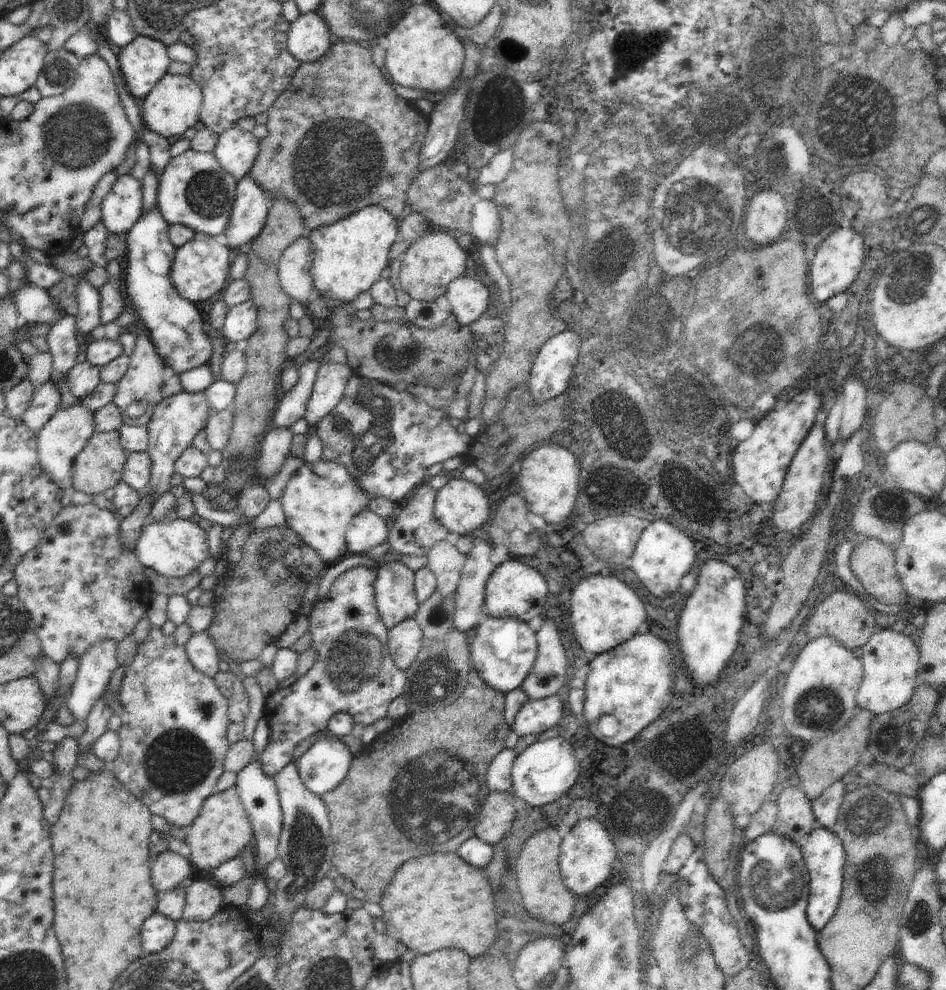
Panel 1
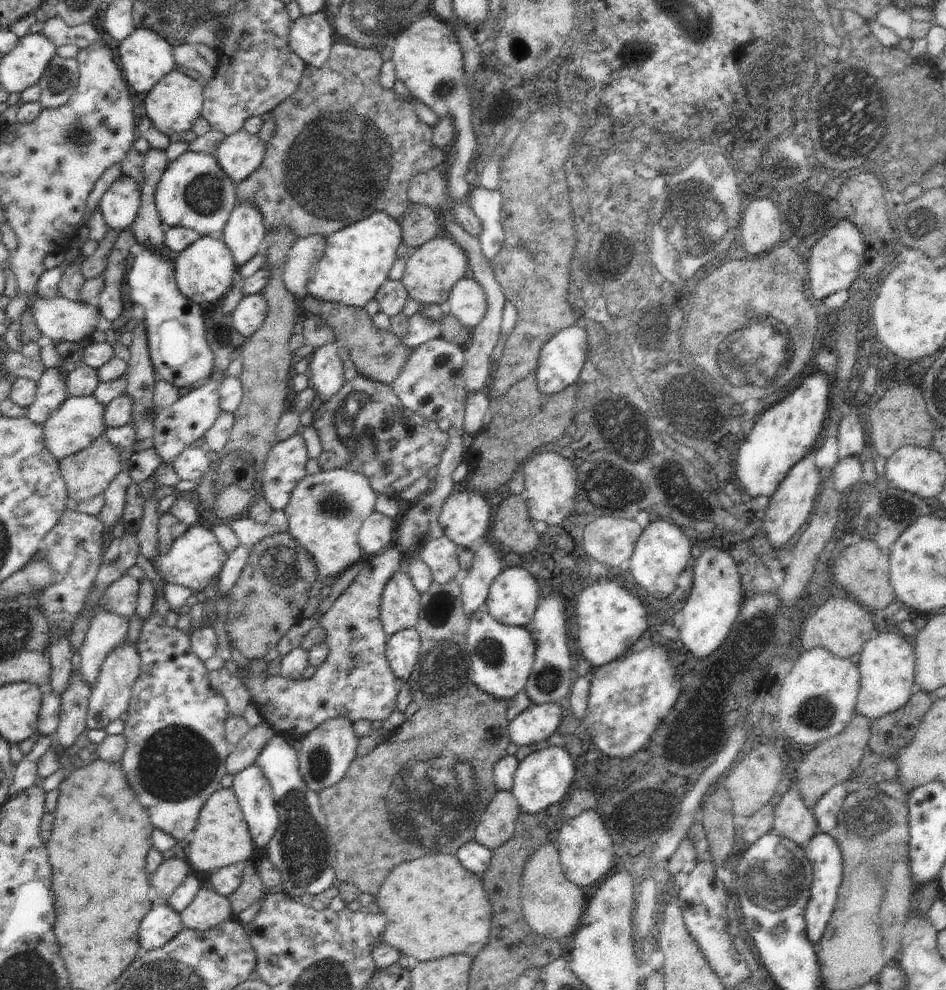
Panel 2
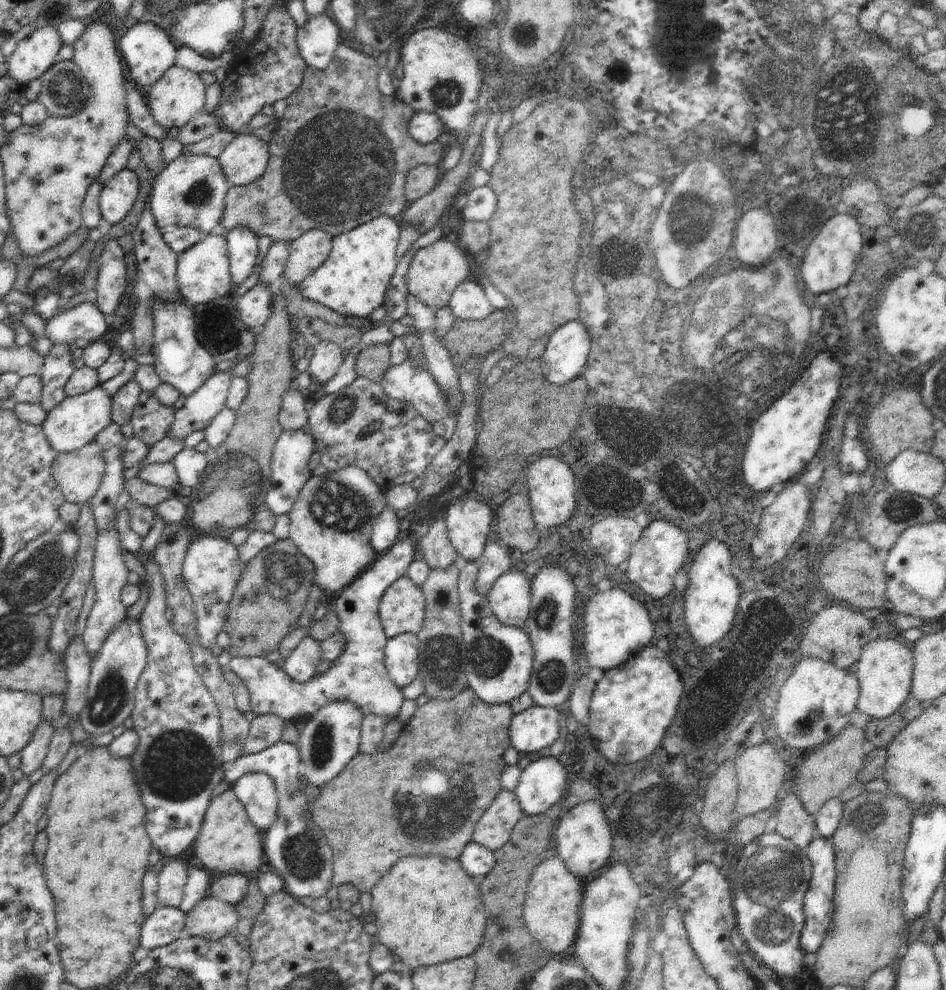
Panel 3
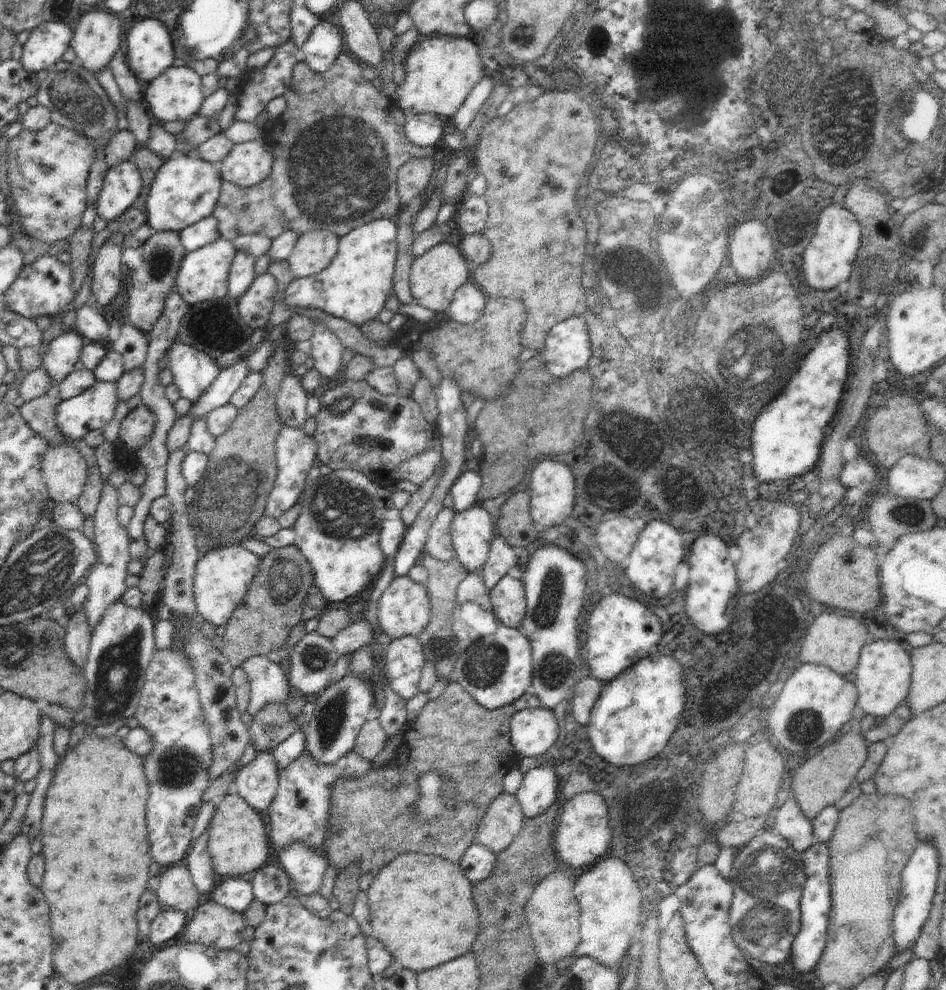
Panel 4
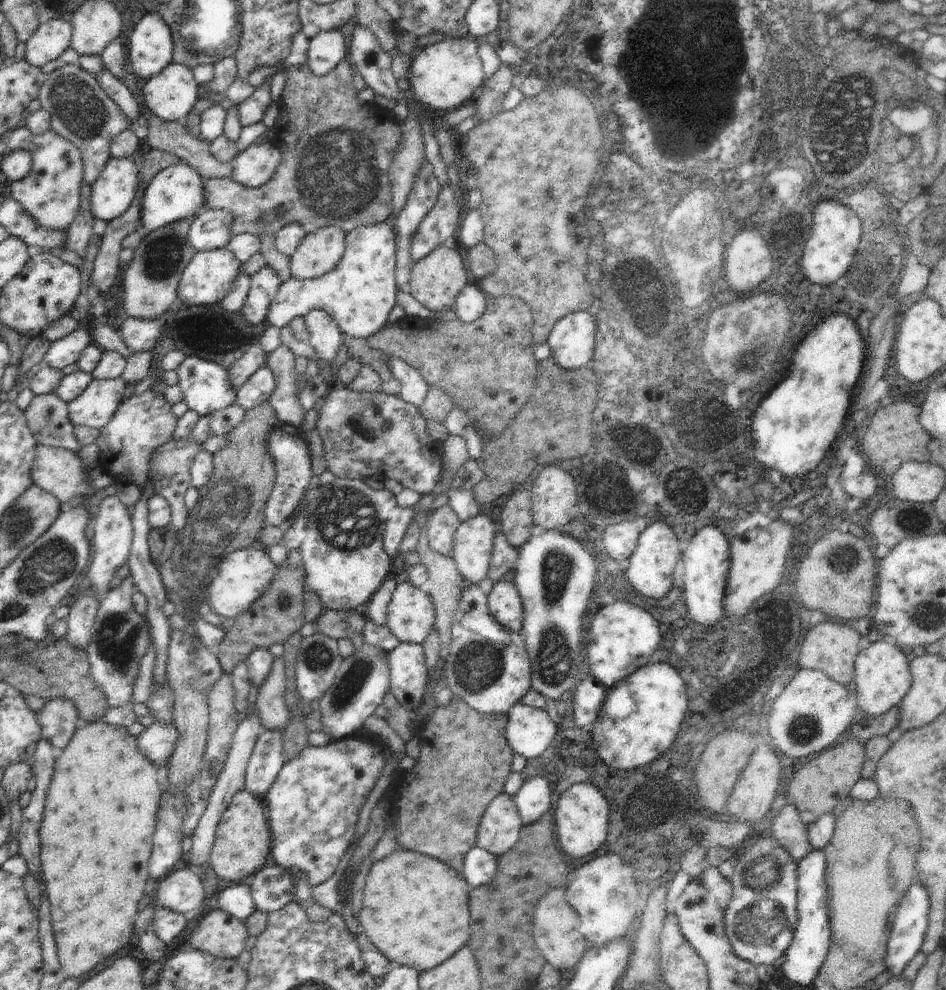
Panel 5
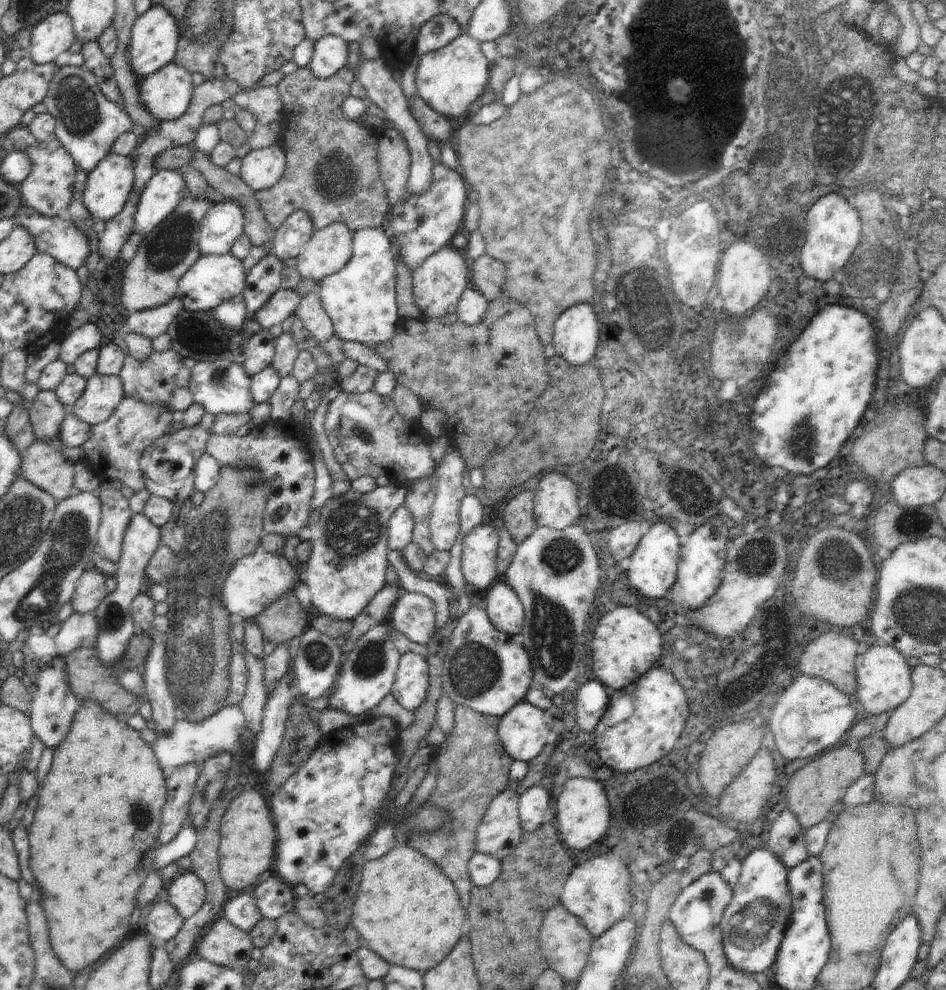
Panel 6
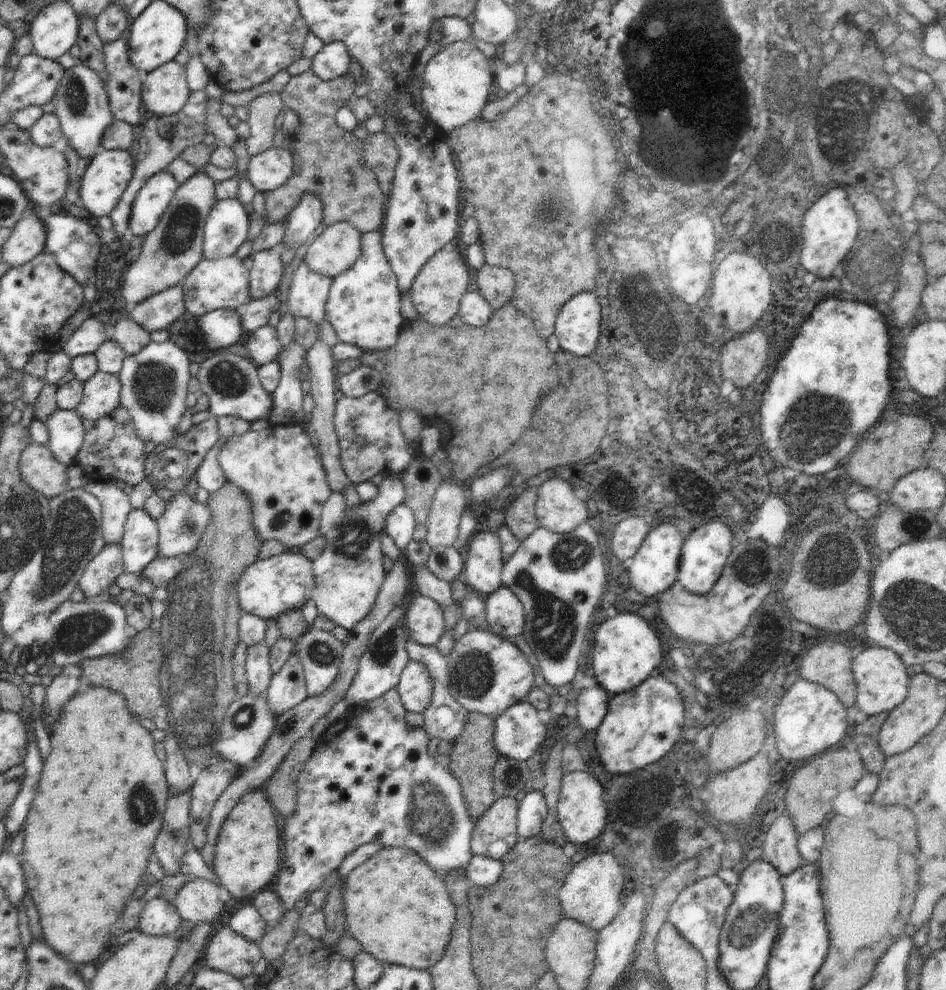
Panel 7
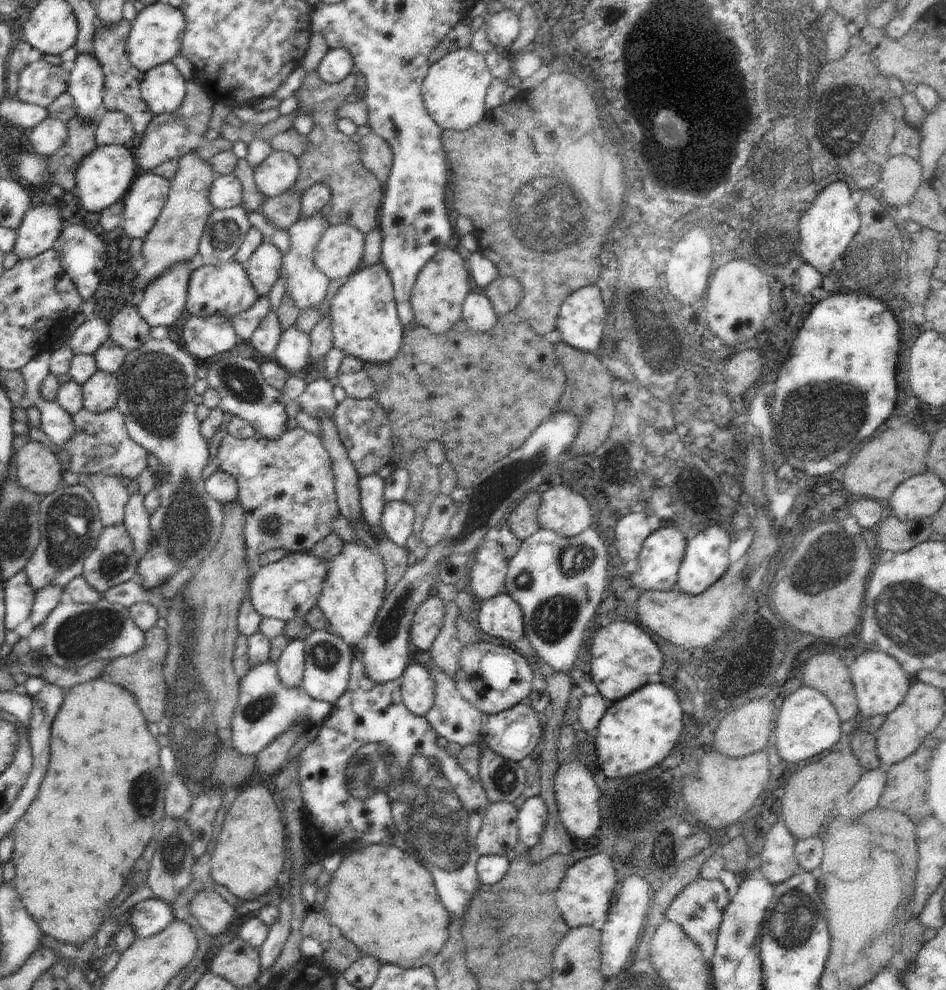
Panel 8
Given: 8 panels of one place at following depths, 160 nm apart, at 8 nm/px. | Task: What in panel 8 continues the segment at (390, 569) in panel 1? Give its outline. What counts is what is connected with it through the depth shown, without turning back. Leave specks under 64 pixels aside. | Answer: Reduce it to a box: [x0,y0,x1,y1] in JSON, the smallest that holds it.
[410,593,446,651]

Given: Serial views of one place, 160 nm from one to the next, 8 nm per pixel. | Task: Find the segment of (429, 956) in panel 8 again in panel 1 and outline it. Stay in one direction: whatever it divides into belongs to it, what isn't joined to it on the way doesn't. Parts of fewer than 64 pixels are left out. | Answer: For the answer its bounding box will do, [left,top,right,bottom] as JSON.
[379,853,498,960]

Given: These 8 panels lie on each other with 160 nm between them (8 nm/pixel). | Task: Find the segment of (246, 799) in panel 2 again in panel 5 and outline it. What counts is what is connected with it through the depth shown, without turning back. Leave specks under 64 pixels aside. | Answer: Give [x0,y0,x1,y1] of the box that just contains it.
[244,729,285,798]

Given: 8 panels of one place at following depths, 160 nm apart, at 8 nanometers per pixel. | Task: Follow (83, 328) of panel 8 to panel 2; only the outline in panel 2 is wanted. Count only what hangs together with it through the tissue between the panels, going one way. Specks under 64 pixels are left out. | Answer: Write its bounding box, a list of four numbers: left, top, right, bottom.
[27,368,69,426]

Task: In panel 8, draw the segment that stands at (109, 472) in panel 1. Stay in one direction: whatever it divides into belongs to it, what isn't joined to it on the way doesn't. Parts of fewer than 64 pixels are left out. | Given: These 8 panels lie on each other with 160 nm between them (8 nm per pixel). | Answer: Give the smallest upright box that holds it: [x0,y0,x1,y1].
[16,440,64,496]

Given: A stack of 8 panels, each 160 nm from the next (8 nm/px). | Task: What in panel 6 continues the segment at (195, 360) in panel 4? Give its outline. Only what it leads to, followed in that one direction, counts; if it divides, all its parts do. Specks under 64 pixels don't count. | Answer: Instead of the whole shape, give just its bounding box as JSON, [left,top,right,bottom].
[188,359,254,415]

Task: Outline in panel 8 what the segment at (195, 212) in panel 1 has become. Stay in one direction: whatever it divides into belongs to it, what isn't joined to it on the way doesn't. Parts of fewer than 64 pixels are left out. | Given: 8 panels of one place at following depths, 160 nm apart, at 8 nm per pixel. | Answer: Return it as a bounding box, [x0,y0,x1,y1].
[122,172,170,239]

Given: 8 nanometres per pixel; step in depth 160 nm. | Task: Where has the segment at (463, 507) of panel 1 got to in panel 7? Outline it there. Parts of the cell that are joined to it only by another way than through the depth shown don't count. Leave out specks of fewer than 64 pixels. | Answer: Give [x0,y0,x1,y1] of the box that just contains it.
[461,532,504,597]

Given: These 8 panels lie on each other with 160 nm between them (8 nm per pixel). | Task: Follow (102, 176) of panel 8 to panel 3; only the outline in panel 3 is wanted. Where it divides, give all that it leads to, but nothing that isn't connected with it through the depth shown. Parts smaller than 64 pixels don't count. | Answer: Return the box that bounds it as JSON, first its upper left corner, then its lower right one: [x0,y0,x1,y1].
[99,168,139,225]

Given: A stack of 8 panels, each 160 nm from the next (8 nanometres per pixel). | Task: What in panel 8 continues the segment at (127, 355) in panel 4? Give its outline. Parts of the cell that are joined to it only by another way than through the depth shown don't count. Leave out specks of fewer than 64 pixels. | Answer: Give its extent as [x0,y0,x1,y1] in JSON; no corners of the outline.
[135,254,203,328]

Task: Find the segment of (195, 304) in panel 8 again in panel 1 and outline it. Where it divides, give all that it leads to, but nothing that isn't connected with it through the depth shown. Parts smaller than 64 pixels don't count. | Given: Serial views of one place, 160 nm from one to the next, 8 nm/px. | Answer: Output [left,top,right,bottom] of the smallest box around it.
[170,233,230,302]

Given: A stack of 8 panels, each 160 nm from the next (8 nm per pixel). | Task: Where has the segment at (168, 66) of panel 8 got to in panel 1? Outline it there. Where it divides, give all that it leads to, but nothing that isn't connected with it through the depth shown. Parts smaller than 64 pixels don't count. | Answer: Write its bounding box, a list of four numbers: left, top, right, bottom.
[142,72,202,139]

